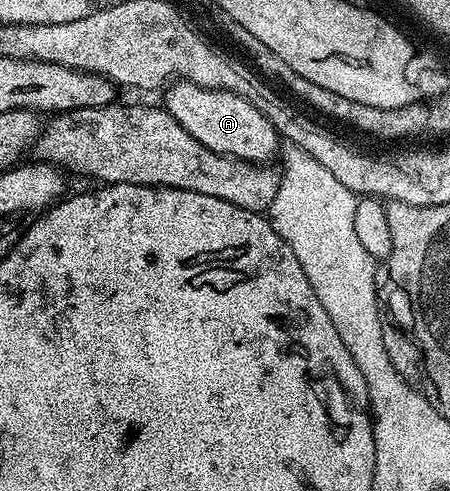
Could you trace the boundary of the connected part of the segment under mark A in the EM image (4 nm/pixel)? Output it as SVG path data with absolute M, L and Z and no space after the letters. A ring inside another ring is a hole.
M176 80L166 90L165 108L197 143L209 147L209 151L220 153L222 157L235 157L239 161L252 163L270 162L275 148L281 145L273 123L253 107L253 103L235 93L224 93L222 89L206 89L192 81ZM171 89L171 90L170 90ZM168 92L168 93L167 93Z

